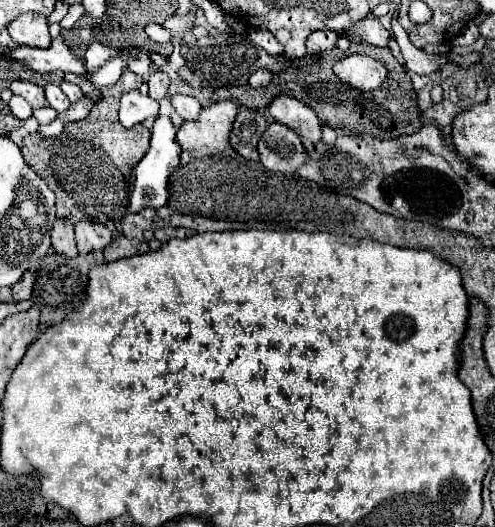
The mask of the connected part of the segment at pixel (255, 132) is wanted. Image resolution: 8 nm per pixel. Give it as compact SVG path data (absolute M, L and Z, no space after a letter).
M242 111L238 115L238 121L234 121L232 133L230 133L230 145L244 157L258 161L258 141L262 133L266 131L268 121L264 115L258 115L254 111Z

